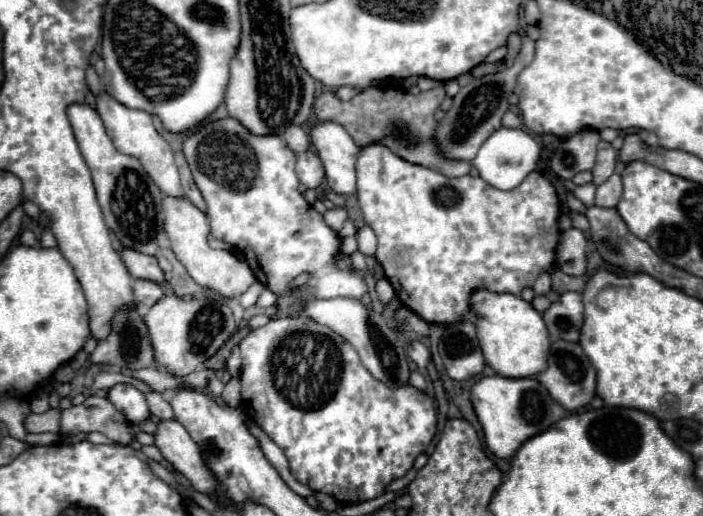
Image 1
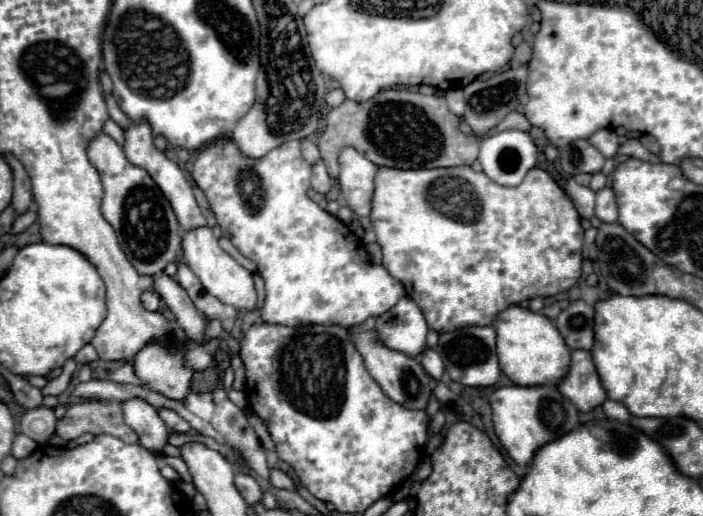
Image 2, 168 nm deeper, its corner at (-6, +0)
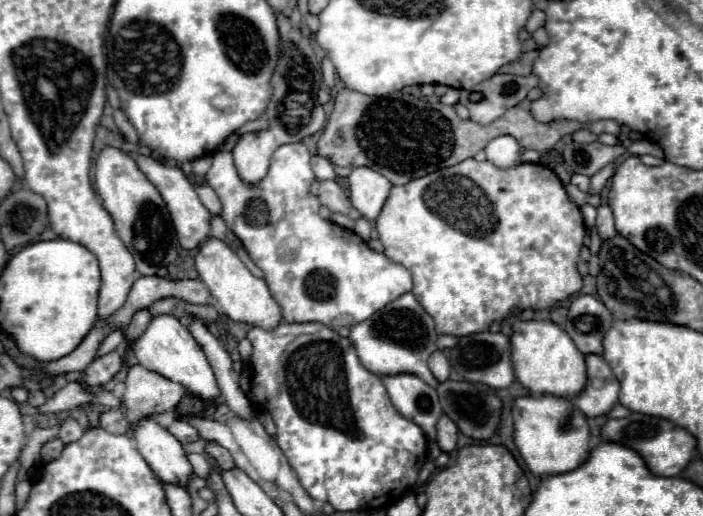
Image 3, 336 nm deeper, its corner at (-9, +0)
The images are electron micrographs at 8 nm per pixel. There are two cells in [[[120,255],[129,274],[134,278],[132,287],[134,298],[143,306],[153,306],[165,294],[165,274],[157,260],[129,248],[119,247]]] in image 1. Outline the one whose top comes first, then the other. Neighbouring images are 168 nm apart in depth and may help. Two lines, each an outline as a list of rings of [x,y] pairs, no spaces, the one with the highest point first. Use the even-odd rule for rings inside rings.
[[[119,247],[120,255],[132,278],[150,280],[160,286],[165,286],[165,274],[157,260],[148,254],[142,254],[129,248]]]
[[[134,279],[132,283],[134,298],[143,306],[153,306],[165,294],[165,288],[150,280]]]

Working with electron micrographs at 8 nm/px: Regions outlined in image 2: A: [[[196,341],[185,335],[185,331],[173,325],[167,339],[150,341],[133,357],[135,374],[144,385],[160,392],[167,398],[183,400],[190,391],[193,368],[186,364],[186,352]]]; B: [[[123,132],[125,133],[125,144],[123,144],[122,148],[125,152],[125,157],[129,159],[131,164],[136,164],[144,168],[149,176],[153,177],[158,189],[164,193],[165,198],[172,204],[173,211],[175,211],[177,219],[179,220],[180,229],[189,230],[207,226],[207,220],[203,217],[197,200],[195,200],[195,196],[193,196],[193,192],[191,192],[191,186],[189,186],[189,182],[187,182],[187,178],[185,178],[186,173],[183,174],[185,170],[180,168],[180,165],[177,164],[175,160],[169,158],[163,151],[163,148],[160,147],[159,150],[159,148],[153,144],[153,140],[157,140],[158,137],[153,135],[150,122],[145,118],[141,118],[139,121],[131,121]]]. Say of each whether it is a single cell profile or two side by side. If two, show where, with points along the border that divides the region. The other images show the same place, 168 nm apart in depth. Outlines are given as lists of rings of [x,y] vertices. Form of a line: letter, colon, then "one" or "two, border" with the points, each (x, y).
A: one
B: one

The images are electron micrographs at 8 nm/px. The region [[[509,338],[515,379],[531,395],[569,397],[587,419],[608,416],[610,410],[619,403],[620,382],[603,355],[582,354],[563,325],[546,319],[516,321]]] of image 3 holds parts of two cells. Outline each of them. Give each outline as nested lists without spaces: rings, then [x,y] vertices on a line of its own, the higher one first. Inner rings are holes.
[[[546,319],[516,321],[513,324],[513,334],[509,338],[515,379],[531,395],[571,398],[584,391],[587,383],[585,355],[573,344],[563,325]]]
[[[585,355],[587,383],[584,391],[571,397],[587,419],[608,416],[619,403],[620,382],[605,362],[603,355]]]

